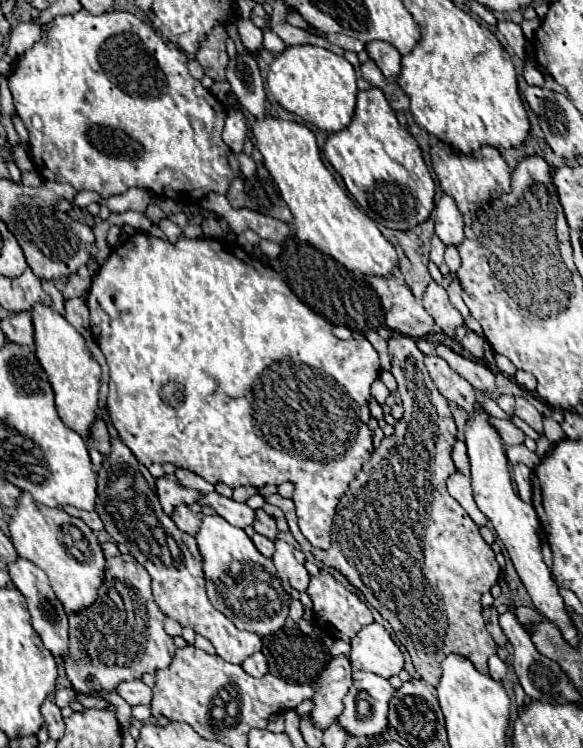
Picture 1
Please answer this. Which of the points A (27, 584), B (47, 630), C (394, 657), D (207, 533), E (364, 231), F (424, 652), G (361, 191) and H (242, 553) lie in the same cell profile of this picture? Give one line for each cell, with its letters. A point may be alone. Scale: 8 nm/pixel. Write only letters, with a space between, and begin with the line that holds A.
A B
C
D H
E
F
G

